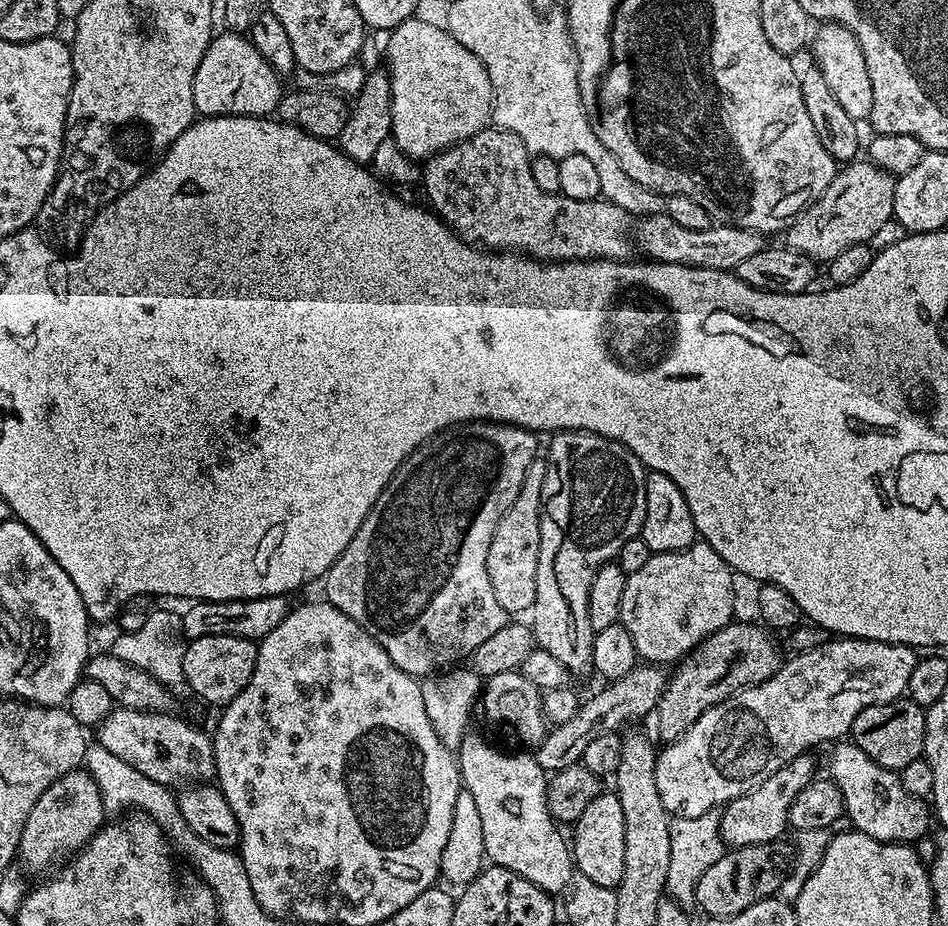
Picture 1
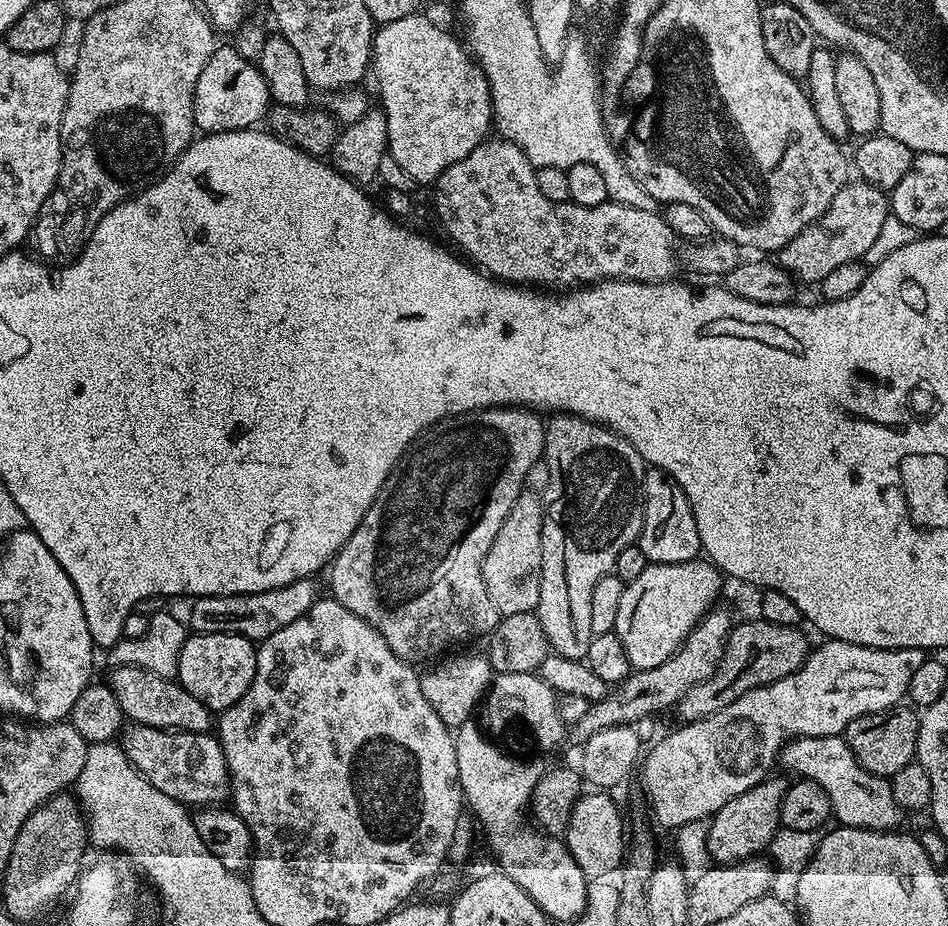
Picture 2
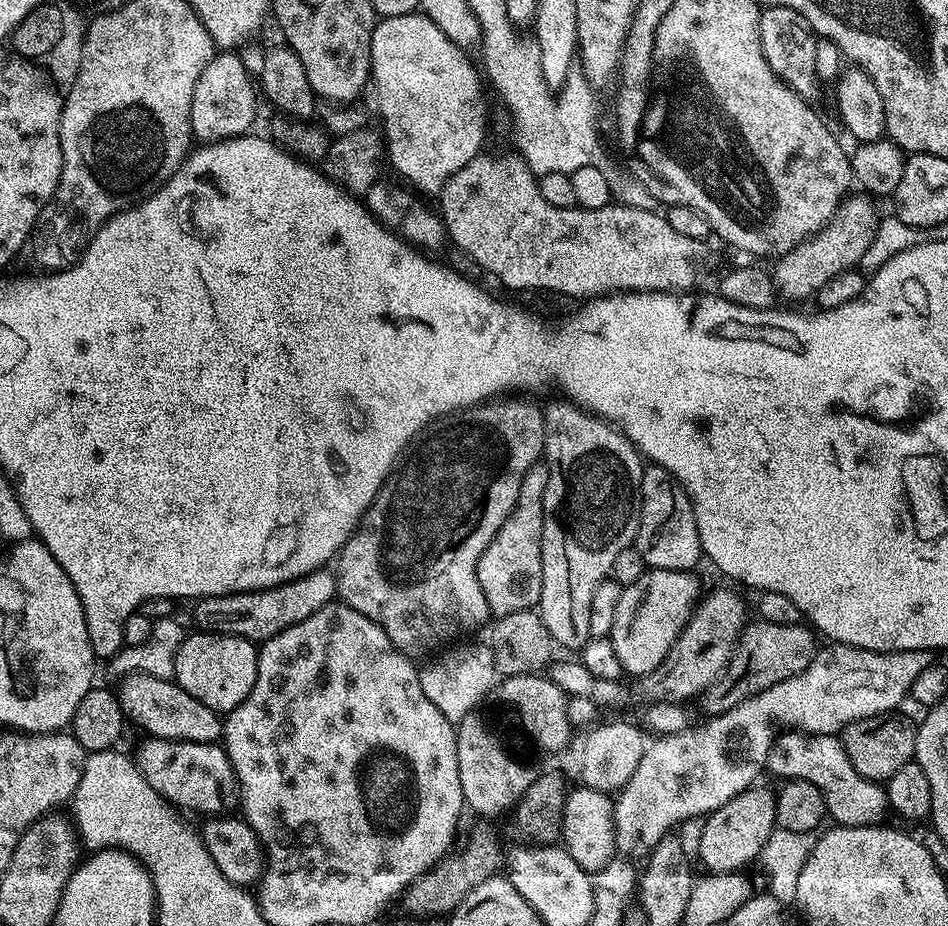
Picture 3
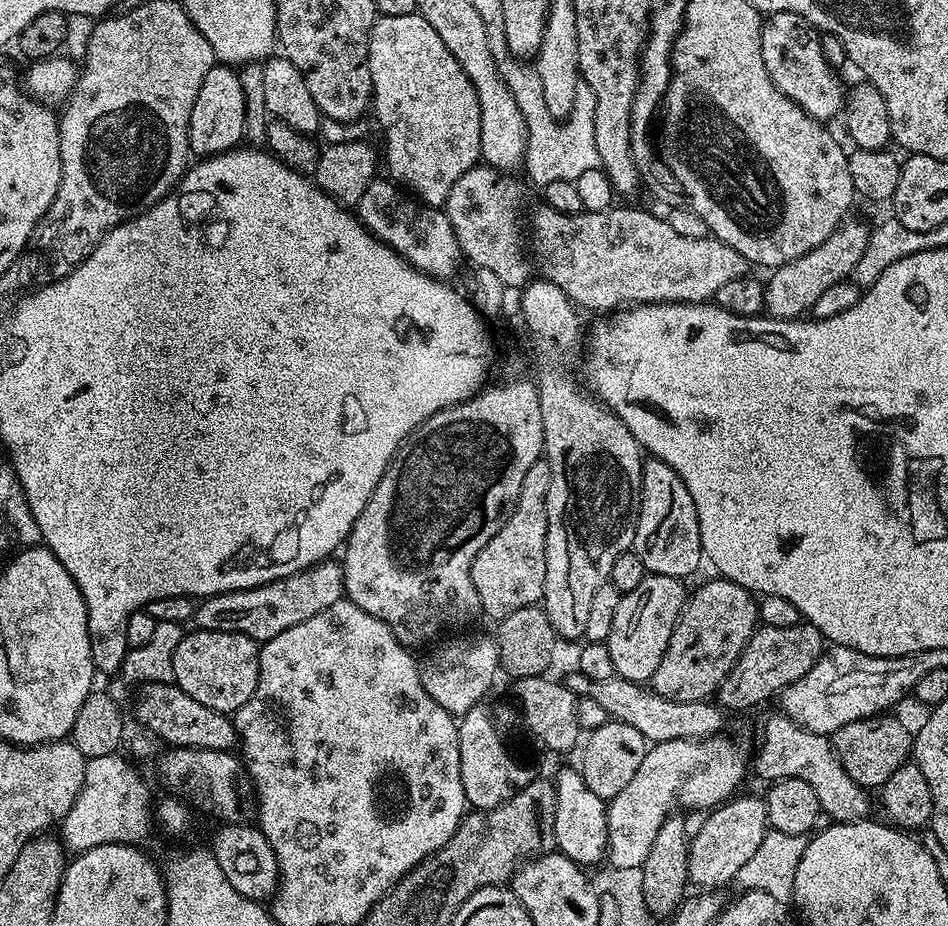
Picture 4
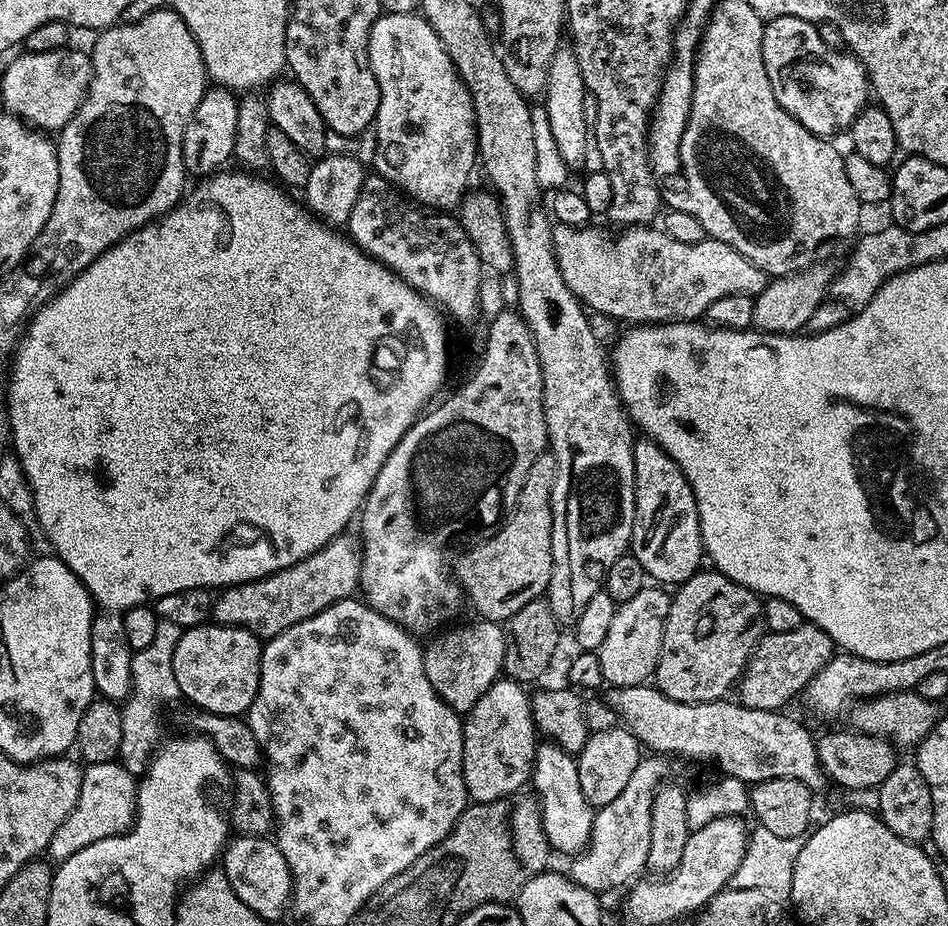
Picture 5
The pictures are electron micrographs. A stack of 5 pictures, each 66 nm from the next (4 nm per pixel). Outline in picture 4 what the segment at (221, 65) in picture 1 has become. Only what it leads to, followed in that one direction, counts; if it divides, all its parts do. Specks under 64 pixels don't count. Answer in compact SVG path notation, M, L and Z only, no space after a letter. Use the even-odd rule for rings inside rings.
M214 66L202 78L198 98L194 98L194 110L190 110L188 127L188 151L193 157L207 158L221 152L231 152L244 140L244 101L242 82L231 67Z

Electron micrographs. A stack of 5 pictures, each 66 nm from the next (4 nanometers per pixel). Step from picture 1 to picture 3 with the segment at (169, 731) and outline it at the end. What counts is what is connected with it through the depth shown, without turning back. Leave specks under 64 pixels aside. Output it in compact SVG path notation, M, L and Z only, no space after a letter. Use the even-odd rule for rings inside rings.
M155 738L145 739L140 753L135 753L134 759L140 766L140 773L154 786L154 790L163 796L169 804L177 809L185 808L188 812L205 812L208 818L216 818L238 800L238 785L236 774L232 768L228 753L224 751L219 743L203 744L202 742L186 742L185 740L157 740Z

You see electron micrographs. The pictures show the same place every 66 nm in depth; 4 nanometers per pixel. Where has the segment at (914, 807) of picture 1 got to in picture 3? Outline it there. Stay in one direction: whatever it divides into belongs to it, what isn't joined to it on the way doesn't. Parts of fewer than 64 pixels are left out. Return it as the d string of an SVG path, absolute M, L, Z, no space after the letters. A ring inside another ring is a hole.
M784 730L775 737L768 750L767 771L784 780L805 780L818 790L824 799L829 817L845 828L866 828L881 823L889 811L888 793L875 780L862 778L846 758L846 752L835 735L813 736L811 732Z

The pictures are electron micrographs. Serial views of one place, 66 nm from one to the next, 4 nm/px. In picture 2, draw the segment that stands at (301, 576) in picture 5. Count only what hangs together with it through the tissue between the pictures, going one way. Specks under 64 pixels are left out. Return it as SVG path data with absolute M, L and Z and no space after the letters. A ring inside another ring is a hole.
M315 579L295 580L286 586L278 586L274 590L255 592L254 594L238 594L237 596L197 596L191 601L193 633L202 634L238 634L247 640L259 642L270 638L270 634L278 634L282 626L290 626L290 622L302 618L306 610L318 599Z

